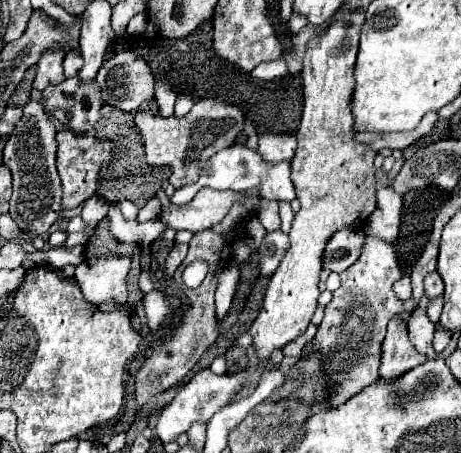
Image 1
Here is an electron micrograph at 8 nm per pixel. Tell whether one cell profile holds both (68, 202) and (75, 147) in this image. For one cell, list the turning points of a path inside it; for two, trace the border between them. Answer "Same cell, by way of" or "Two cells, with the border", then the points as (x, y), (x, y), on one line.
Same cell, by way of (64, 173)

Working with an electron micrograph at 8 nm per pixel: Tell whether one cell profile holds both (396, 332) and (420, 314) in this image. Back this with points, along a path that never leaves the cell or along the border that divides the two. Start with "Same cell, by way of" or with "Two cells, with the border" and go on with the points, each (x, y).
Two cells, with the border (406, 322), (409, 339), (411, 340), (411, 343), (413, 343), (415, 349), (417, 349), (419, 353), (426, 355), (428, 359)

